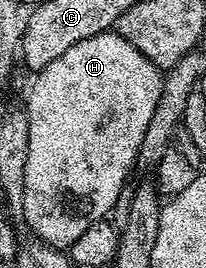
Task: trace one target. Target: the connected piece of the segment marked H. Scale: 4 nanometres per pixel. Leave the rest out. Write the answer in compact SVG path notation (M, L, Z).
M115 32L90 36L90 40L78 40L58 60L50 60L46 68L35 75L28 90L28 123L30 124L30 148L26 152L26 172L22 188L23 225L33 230L35 237L48 246L71 248L74 240L90 228L90 224L104 220L114 200L133 173L138 148L158 98L162 96L164 74L130 40Z

